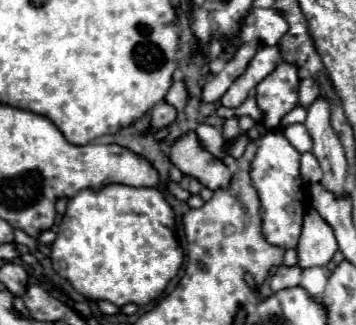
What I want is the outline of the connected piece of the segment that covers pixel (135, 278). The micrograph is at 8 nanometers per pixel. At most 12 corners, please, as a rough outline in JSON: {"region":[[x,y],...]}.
{"region":[[156,188],[70,198],[50,252],[88,300],[142,306],[182,266]]}

